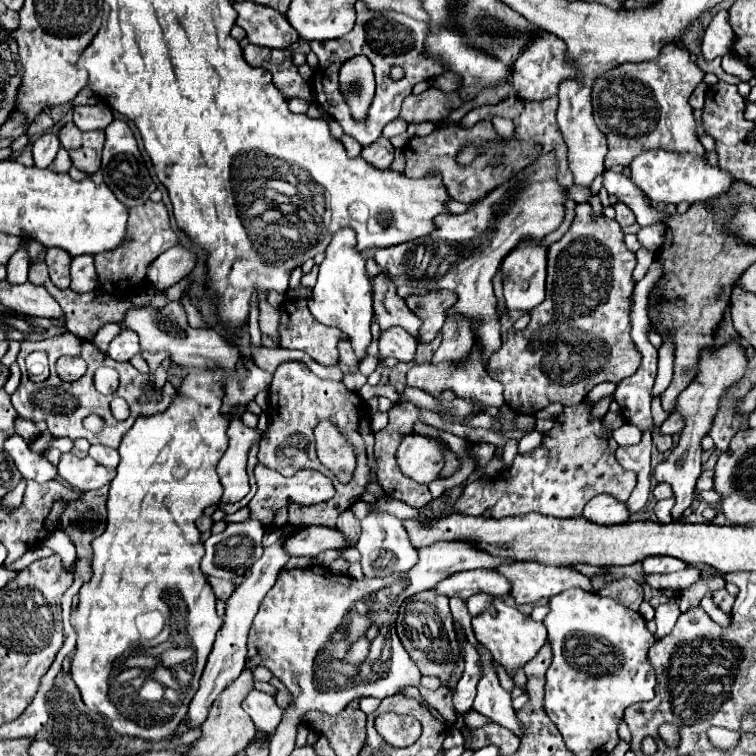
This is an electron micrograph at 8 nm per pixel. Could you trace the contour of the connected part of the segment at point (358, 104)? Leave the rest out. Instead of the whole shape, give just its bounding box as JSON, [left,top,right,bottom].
[338,56,376,120]

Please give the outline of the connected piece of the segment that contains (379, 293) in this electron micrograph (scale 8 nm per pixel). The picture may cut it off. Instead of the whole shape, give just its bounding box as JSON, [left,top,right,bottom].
[370,272,420,338]

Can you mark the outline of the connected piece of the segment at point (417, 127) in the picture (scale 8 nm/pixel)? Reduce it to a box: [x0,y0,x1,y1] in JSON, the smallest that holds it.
[408,122,436,136]

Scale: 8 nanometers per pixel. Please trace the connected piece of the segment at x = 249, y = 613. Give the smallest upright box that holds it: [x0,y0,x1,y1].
[186,536,288,730]

